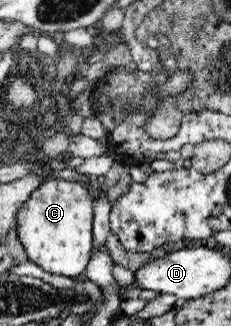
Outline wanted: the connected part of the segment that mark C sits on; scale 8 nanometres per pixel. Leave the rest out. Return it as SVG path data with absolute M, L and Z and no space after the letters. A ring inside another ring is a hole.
M49 178L18 209L17 233L29 261L52 275L82 277L93 253L93 201L86 184Z

